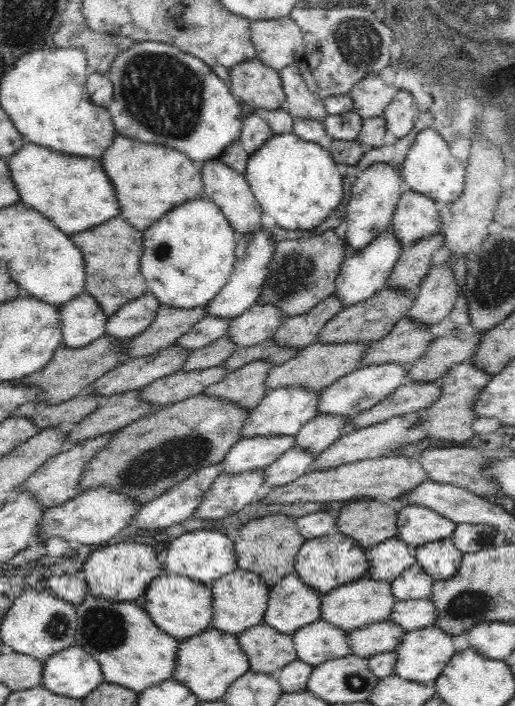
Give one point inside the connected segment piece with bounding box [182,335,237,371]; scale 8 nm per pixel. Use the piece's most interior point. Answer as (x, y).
(214, 354)

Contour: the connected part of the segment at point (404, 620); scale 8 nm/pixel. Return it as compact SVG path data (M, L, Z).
M431 599L396 601L389 614L389 620L405 631L435 626L436 617L437 610Z

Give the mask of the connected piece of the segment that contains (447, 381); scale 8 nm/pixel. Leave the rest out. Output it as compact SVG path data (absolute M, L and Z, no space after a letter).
M464 361L456 364L448 370L448 374L444 378L440 378L442 385L442 394L440 398L428 406L421 412L418 427L426 429L427 436L424 439L446 440L449 442L466 442L471 440L475 434L472 431L472 425L476 418L474 413L474 402L480 394L480 390L484 390L484 386L490 382L491 375L480 369L478 365L474 365L472 361Z

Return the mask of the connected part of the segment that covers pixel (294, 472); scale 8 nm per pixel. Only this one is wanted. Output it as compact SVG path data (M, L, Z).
M300 446L287 450L275 464L266 468L264 472L265 490L288 484L304 476L312 469L315 460L315 456Z

